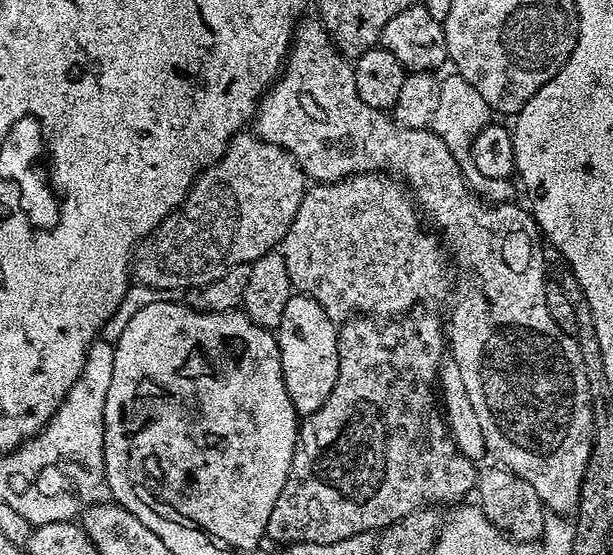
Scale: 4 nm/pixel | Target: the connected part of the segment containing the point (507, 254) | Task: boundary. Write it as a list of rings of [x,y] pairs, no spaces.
[[[317,16],[306,17],[293,31],[293,41],[289,44],[289,52],[285,56],[285,64],[276,82],[269,87],[266,94],[257,104],[255,115],[255,133],[257,137],[278,146],[287,151],[289,155],[299,164],[306,179],[314,183],[338,182],[349,178],[353,174],[376,174],[384,172],[390,176],[396,176],[411,191],[411,197],[418,207],[423,211],[424,217],[434,222],[436,233],[440,241],[447,247],[451,255],[451,262],[457,265],[457,287],[453,290],[453,307],[449,310],[449,322],[447,318],[447,346],[451,351],[451,360],[459,364],[459,373],[463,376],[463,388],[467,388],[467,396],[471,396],[471,408],[475,408],[475,416],[479,416],[479,428],[483,428],[483,440],[485,449],[490,455],[494,454],[496,461],[510,470],[515,476],[527,480],[531,488],[535,488],[535,496],[545,505],[546,511],[557,514],[565,514],[576,511],[577,501],[581,495],[581,481],[587,472],[587,464],[593,447],[593,401],[587,384],[587,368],[583,368],[583,352],[579,352],[579,344],[576,337],[571,334],[564,334],[551,320],[551,312],[547,312],[547,277],[545,278],[545,250],[543,235],[537,228],[537,221],[532,213],[524,205],[513,206],[512,201],[491,203],[470,189],[469,182],[460,163],[452,155],[447,144],[429,128],[403,128],[386,111],[379,108],[371,108],[359,96],[359,88],[355,88],[355,72],[353,62],[345,58],[337,50],[329,34]]]

